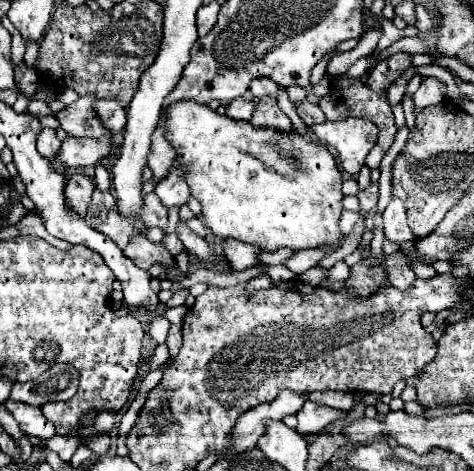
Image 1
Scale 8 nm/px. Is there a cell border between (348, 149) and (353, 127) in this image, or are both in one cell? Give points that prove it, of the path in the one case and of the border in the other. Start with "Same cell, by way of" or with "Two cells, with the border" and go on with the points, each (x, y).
Same cell, by way of (353, 138)

